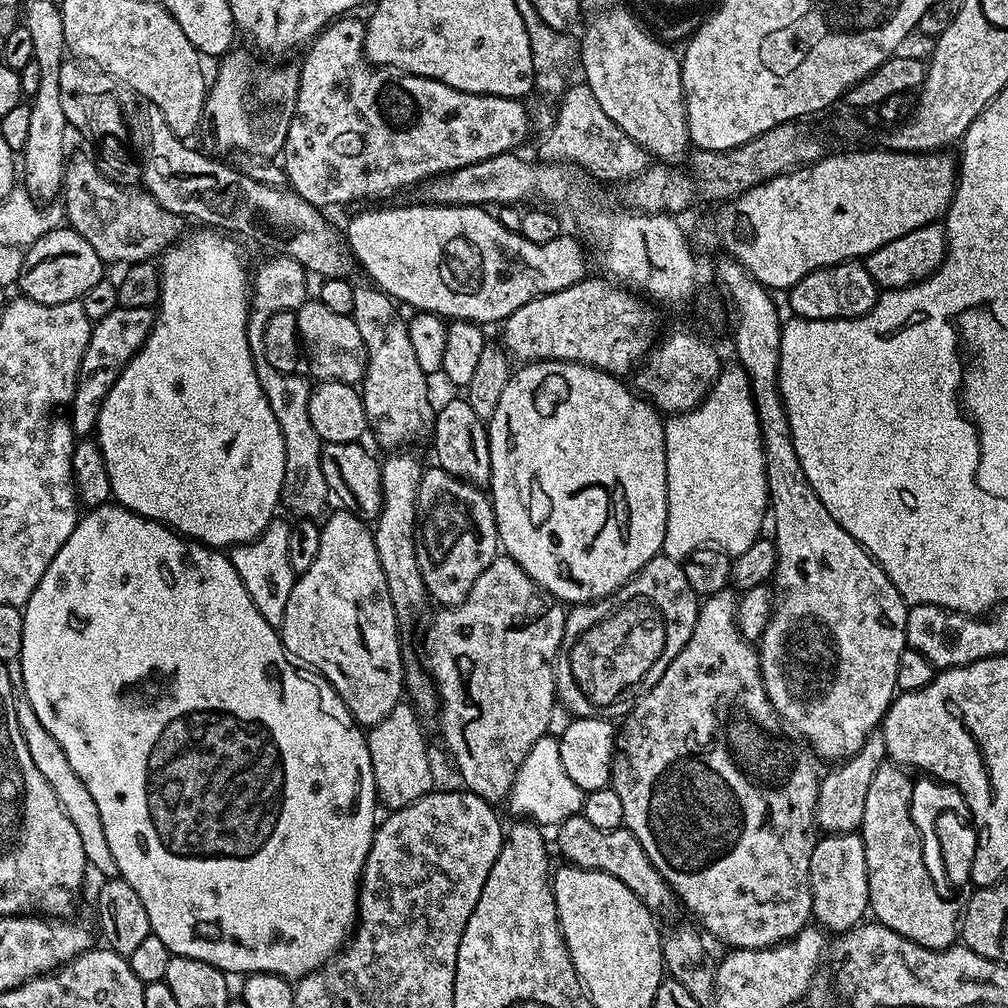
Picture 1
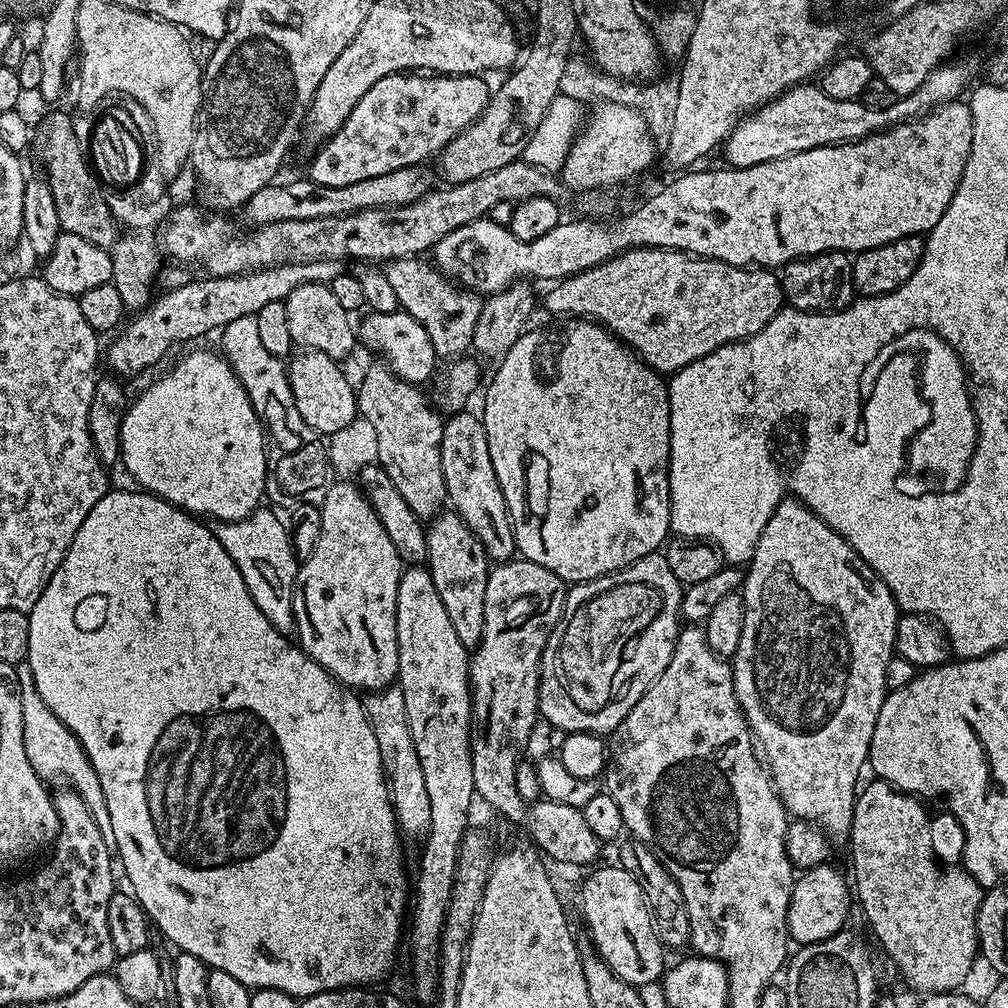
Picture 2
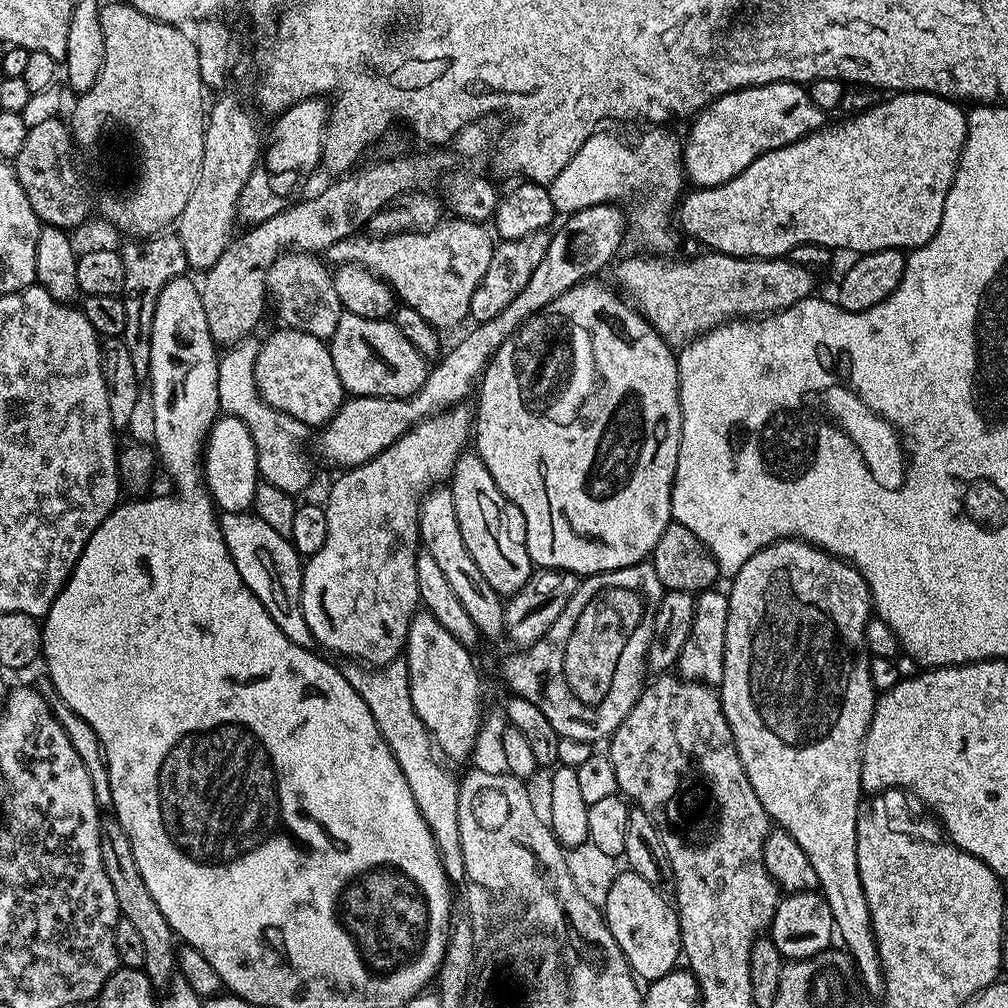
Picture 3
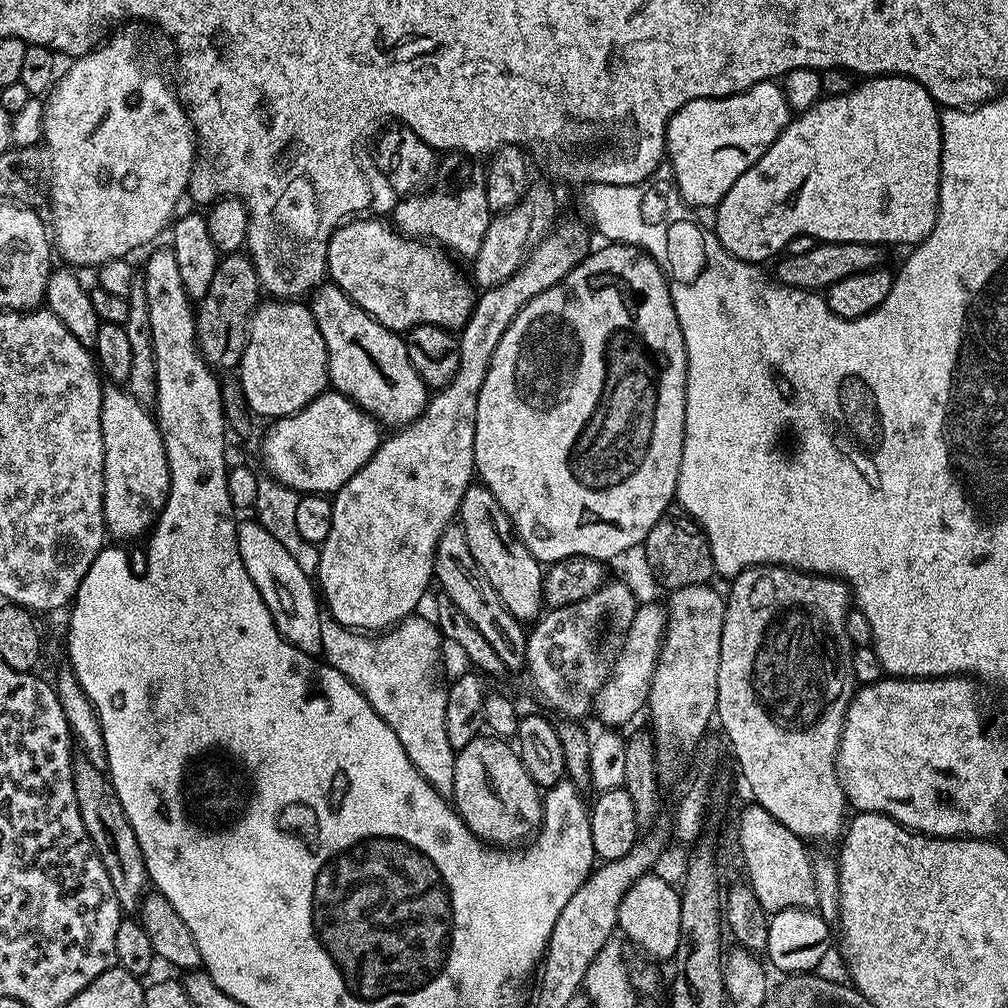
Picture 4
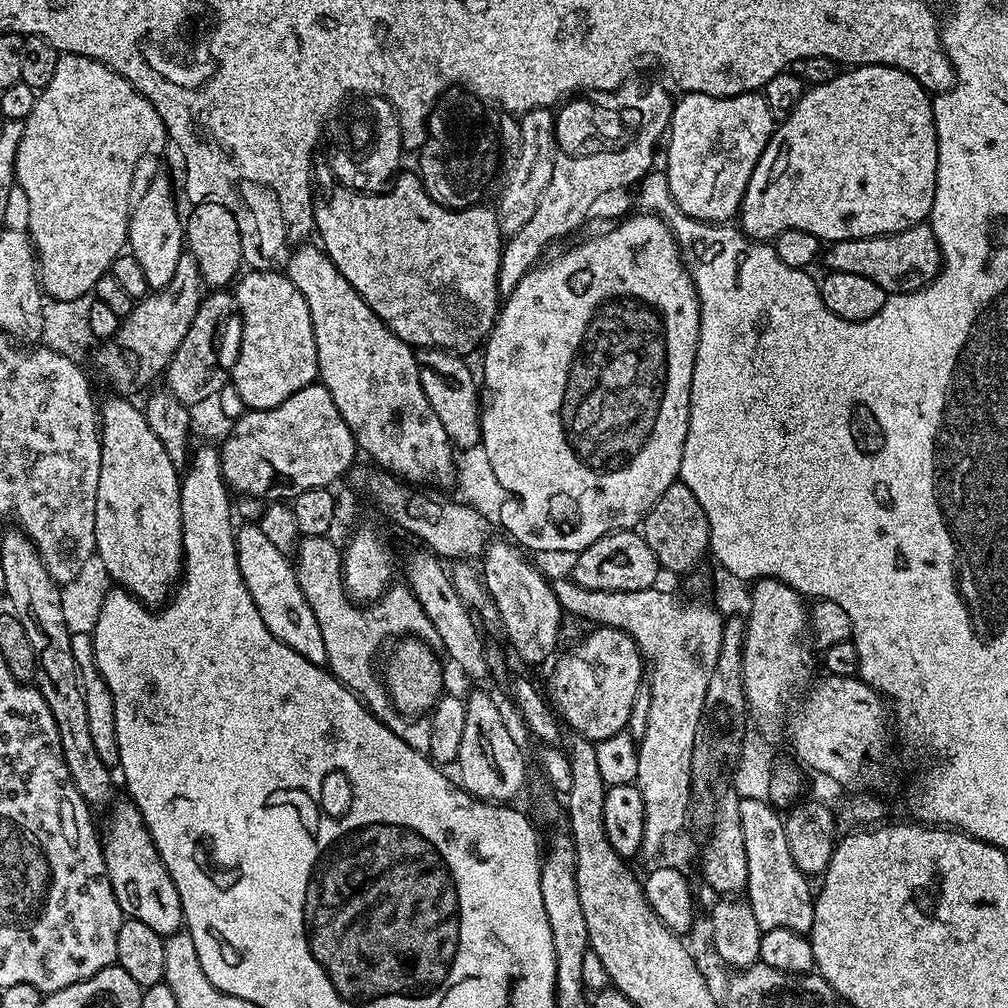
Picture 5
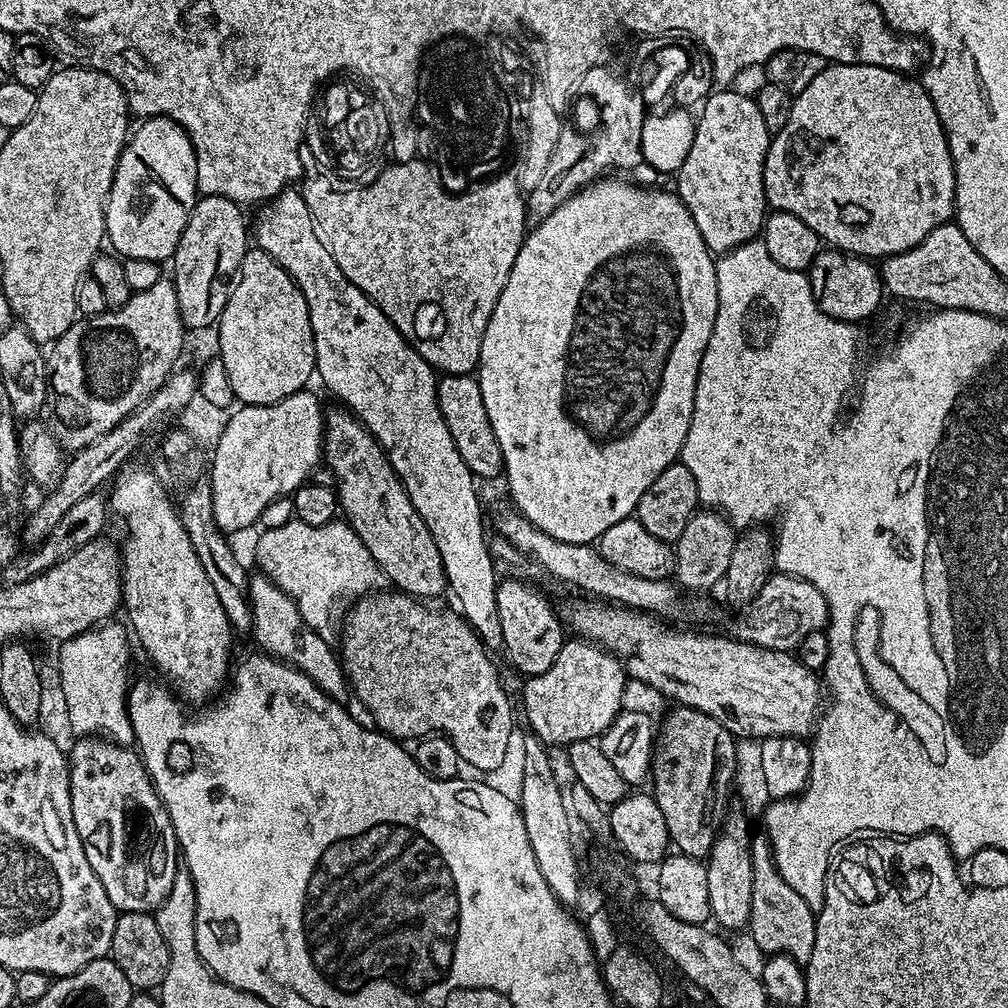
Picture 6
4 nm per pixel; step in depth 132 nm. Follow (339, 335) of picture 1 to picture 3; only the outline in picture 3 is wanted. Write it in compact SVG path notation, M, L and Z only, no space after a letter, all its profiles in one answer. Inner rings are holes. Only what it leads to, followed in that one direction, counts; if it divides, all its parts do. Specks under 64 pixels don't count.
M285 251L268 271L268 296L276 303L276 312L289 328L314 334L327 341L338 330L341 306L338 290L334 290L329 265L319 255L310 252Z

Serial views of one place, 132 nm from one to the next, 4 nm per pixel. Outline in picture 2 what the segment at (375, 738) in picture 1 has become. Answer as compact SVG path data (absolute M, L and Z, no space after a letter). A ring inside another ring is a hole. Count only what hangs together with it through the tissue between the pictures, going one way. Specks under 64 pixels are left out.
M389 686L367 693L362 703L374 730L374 738L378 738L378 754L382 758L384 779L388 782L388 796L392 800L396 823L405 837L427 837L430 830L430 797L426 795L422 762L418 762L418 750L414 750L414 738L410 738L410 726L406 722L406 698L402 698L402 690L398 686Z

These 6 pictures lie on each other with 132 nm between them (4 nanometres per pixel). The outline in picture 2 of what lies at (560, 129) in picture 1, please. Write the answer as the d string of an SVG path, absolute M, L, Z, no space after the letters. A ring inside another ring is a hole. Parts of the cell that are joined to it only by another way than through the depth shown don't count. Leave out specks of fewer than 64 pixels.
M608 100L595 101L591 108L592 114L587 115L560 171L565 189L572 194L628 180L644 171L658 154L649 124L638 109Z

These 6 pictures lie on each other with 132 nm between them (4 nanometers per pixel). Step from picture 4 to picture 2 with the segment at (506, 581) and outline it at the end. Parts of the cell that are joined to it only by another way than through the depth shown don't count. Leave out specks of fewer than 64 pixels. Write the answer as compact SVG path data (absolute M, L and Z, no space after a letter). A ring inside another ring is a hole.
M460 410L447 417L442 430L440 453L448 500L456 507L453 508L455 515L480 539L489 561L507 562L513 559L517 551L512 518L494 474L494 462L490 462L490 446L486 442L483 419L479 415L471 416L468 410Z

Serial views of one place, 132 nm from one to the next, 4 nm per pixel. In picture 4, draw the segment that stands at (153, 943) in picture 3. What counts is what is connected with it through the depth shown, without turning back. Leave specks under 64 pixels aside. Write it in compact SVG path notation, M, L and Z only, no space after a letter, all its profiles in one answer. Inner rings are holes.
M83 758L73 759L72 773L74 796L78 798L82 826L86 826L86 834L98 858L102 858L102 866L106 866L106 874L110 874L110 886L114 886L114 894L118 894L121 909L128 914L139 913L150 888L148 871L142 858L142 846L138 846L134 826L130 826L126 810L122 810L122 802L118 799L112 780L105 769L95 768L90 761Z

